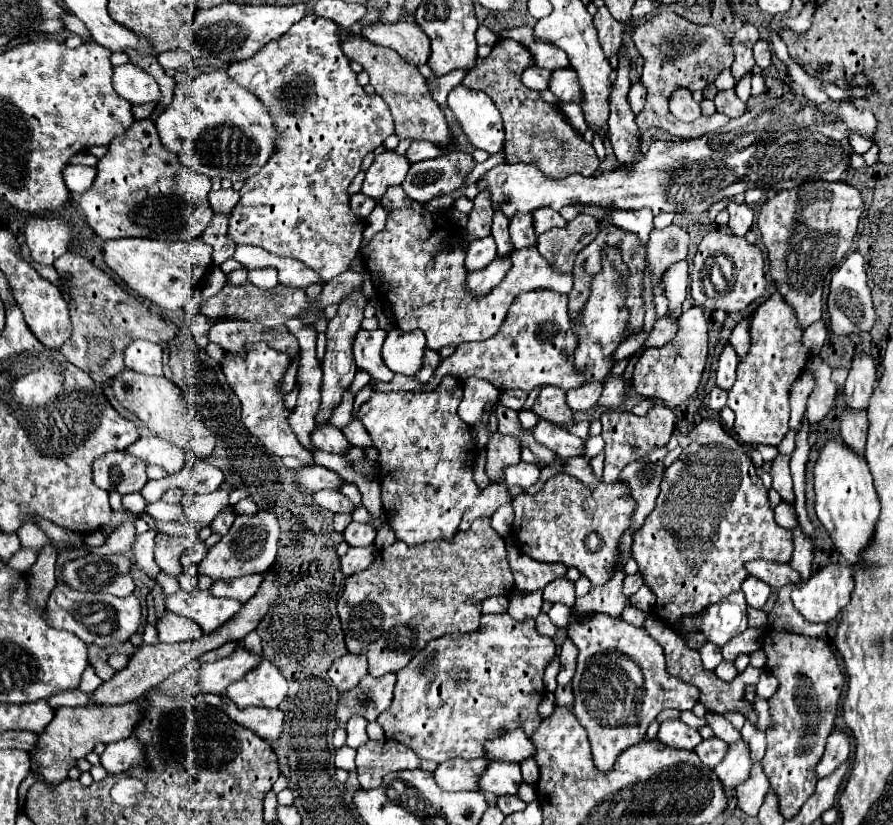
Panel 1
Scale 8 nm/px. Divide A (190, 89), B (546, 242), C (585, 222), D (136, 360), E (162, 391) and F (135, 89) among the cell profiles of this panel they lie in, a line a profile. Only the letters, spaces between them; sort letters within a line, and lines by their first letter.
A
B C
D
E
F

